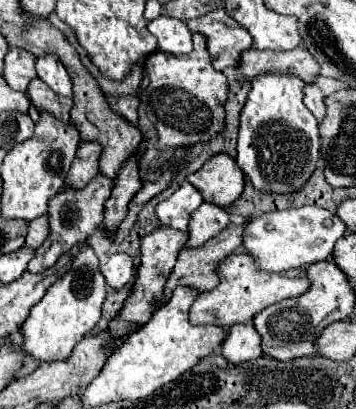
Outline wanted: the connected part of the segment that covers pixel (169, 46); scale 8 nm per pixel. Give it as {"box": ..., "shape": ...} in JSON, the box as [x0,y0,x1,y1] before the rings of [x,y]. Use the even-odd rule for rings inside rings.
{"box":[147,16,191,54],"shape":[[[159,16],[147,24],[149,32],[157,38],[159,50],[167,54],[187,54],[191,52],[191,32],[183,20]]]}

